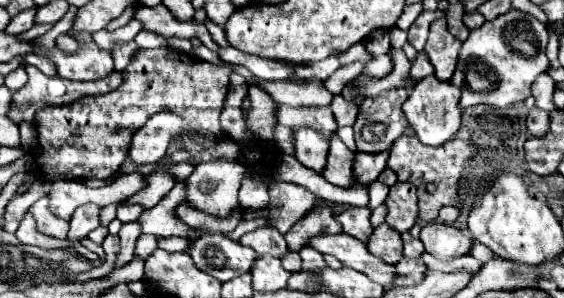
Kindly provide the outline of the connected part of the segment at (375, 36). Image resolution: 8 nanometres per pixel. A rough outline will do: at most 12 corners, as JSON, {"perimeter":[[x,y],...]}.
{"perimeter":[[392,28],[376,30],[364,42],[370,58],[378,58],[390,48]]}

